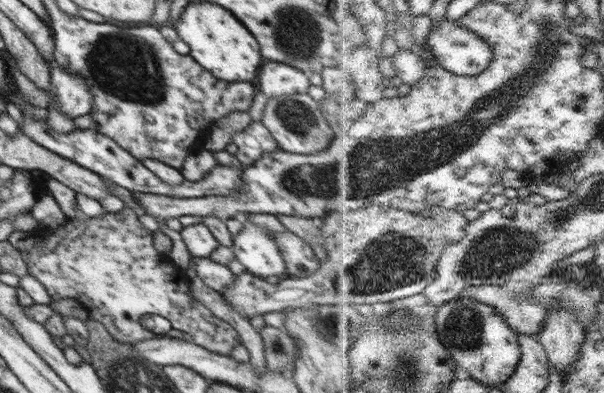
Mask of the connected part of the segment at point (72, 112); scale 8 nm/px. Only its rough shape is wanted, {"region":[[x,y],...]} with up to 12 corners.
{"region":[[54,66],[59,111],[74,119],[91,110],[85,79]]}

